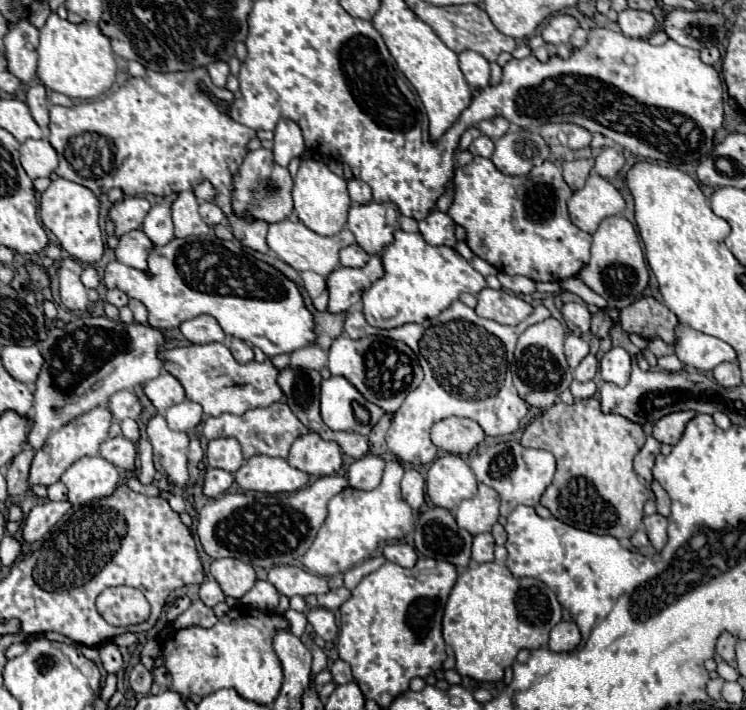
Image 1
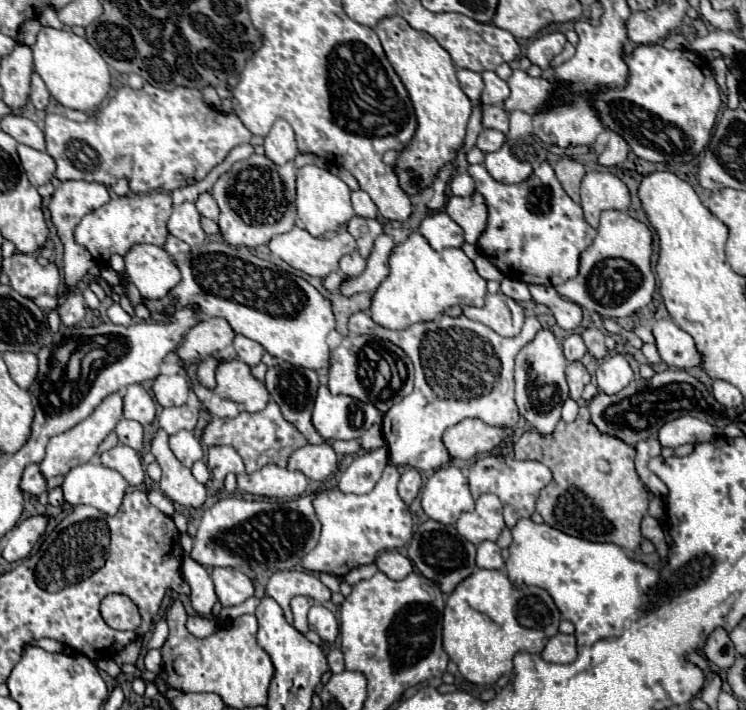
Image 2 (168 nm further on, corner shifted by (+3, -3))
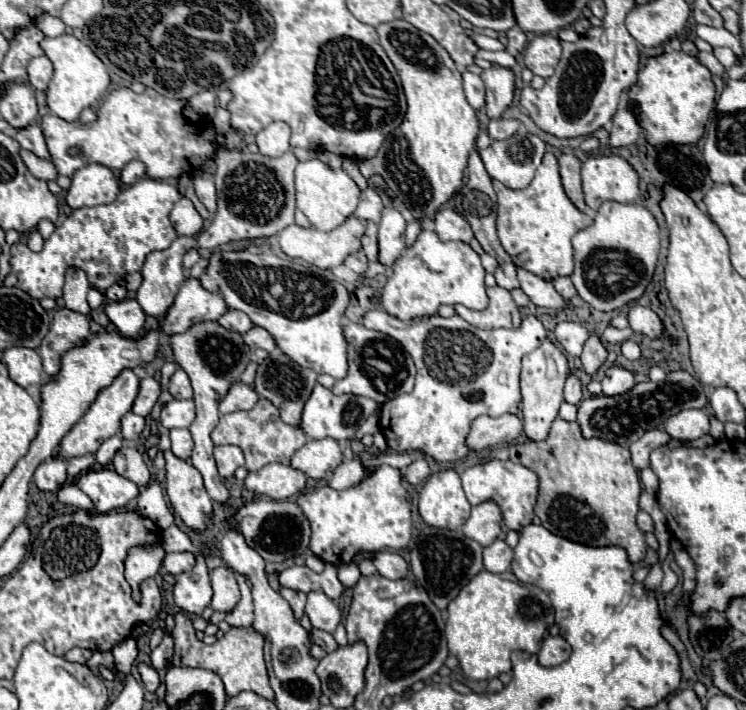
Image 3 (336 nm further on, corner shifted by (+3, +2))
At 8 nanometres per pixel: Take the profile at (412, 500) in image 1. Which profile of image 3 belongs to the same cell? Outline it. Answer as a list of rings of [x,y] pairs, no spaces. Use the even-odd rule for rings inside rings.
[[[414,460],[408,470],[406,470],[406,480],[412,484],[412,486],[418,486],[420,482],[424,482],[428,478],[428,464],[426,460]]]

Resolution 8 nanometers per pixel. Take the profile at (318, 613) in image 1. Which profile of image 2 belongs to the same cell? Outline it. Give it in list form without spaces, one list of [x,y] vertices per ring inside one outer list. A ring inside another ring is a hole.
[[[312,605],[308,611],[308,623],[316,629],[322,641],[334,643],[338,637],[338,621],[330,609],[324,605]]]

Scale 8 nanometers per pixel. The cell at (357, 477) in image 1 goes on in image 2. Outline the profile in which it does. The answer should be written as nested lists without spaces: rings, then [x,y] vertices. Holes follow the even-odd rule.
[[[378,447],[372,451],[366,451],[350,463],[350,467],[342,473],[338,481],[338,489],[342,493],[370,493],[374,485],[378,483],[384,467],[388,465],[388,449]]]

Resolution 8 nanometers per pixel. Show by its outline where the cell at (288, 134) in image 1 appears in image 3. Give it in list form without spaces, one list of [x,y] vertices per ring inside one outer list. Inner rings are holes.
[[[272,122],[258,132],[256,144],[264,156],[282,156],[290,150],[290,126],[286,122]]]

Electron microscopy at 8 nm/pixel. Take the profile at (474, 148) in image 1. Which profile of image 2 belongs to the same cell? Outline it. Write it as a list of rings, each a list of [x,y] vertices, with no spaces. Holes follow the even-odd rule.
[[[482,129],[482,133],[478,135],[476,145],[484,153],[490,153],[490,151],[498,151],[504,141],[506,141],[506,135],[504,133],[500,133],[496,129]]]

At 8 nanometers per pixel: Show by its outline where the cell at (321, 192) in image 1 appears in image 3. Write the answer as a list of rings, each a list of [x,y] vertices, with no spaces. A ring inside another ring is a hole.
[[[306,160],[296,166],[296,206],[306,214],[310,224],[318,230],[334,230],[358,206],[360,190],[344,170],[332,170],[320,160]]]

